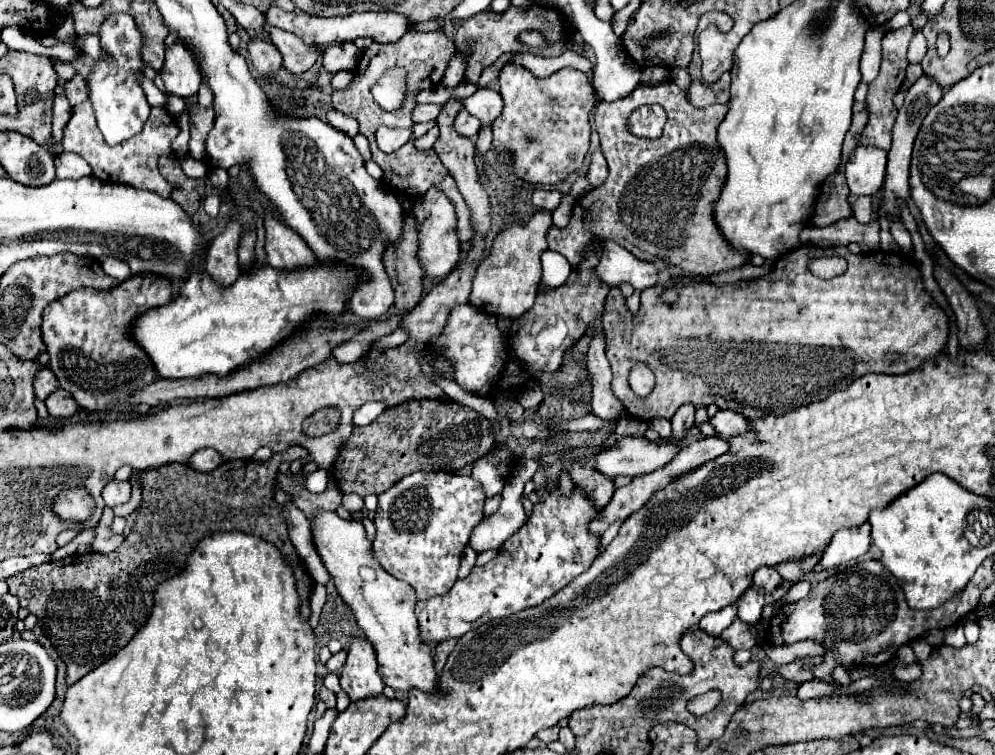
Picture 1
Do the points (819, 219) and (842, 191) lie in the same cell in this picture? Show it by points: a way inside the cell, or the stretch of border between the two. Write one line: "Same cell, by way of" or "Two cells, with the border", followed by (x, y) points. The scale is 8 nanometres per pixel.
Same cell, by way of (834, 209)

